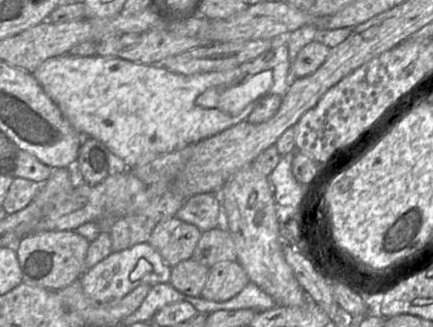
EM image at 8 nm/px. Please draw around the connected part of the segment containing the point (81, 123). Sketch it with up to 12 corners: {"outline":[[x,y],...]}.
{"outline":[[285,35],[182,75],[67,53],[33,75],[136,168],[246,120],[291,82]]}

